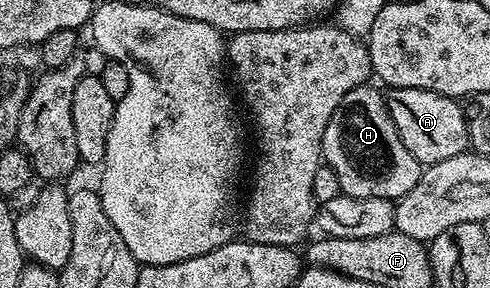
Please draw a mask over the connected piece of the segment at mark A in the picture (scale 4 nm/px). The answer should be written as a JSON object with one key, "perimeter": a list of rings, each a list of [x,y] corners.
{"perimeter":[[[390,88],[385,97],[388,114],[396,126],[396,134],[400,134],[400,142],[408,146],[419,164],[429,166],[444,162],[444,158],[459,156],[467,151],[470,135],[466,114],[463,105],[455,97],[415,88]]]}

